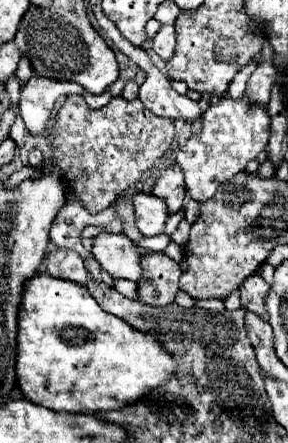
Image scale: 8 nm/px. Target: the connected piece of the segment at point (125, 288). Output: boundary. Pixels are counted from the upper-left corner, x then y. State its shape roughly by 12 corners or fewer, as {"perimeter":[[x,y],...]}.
{"perimeter":[[113,277],[113,287],[121,295],[135,299],[135,283]]}

